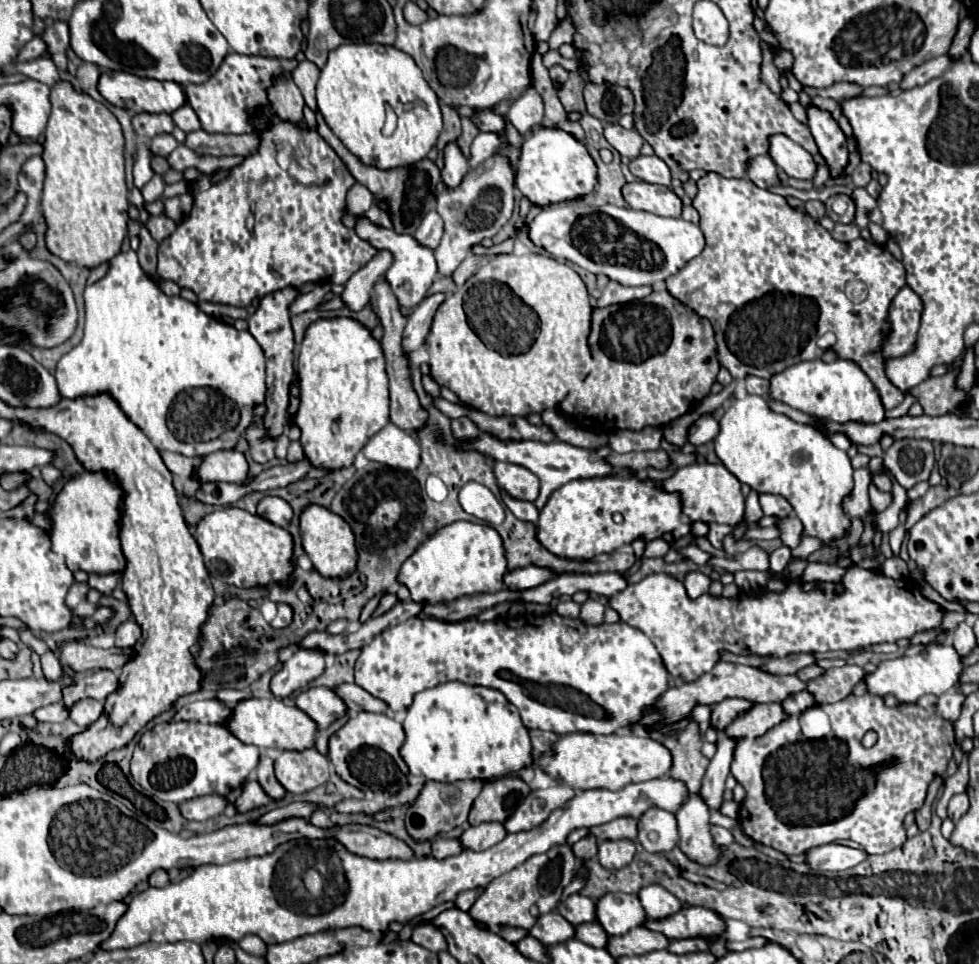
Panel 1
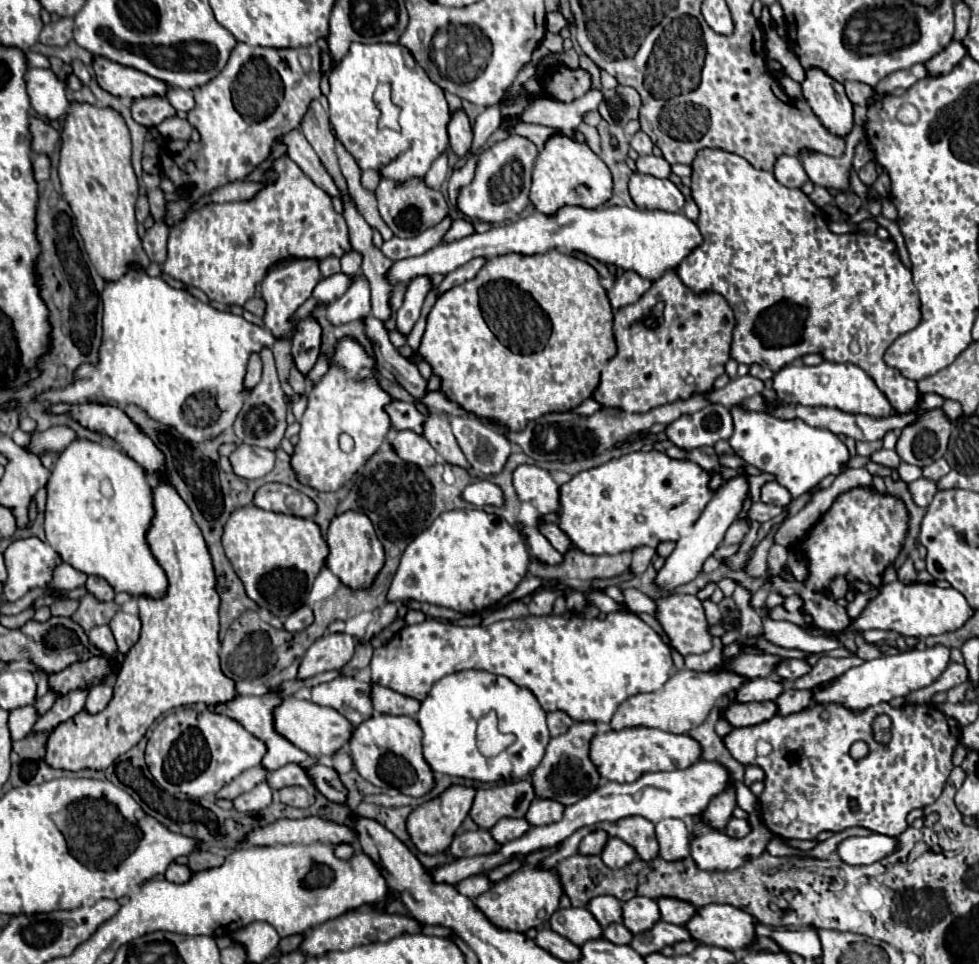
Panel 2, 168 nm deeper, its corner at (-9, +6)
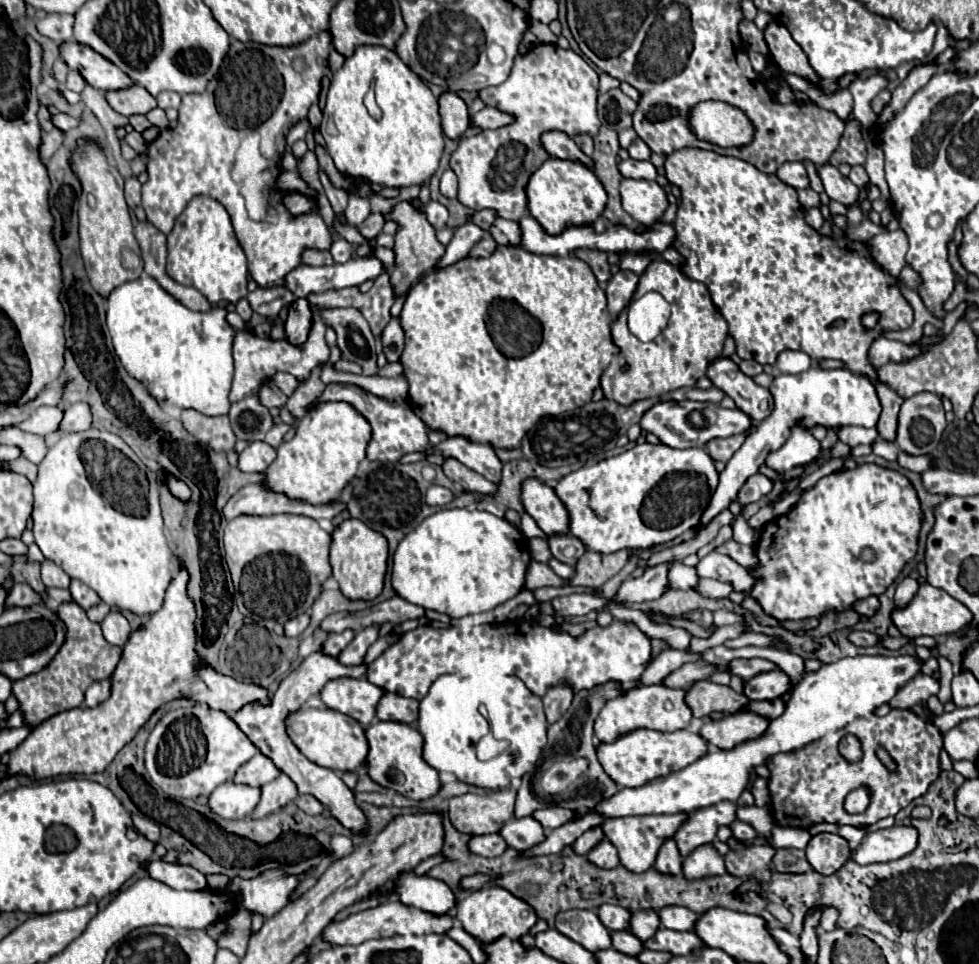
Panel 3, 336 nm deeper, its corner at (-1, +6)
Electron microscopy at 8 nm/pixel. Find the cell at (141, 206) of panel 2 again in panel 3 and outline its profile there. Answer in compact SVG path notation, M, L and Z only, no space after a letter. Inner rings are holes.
M138 178L126 180L126 202L130 208L136 208L140 204L140 182L138 182Z

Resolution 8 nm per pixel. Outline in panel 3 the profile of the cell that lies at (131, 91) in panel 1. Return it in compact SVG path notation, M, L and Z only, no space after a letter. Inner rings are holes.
M66 42L60 46L60 54L64 56L70 70L80 72L90 86L102 92L122 90L134 84L128 78L128 74L124 74L118 66L114 66L110 60L106 60L104 56L100 56L98 52L94 52L84 44Z

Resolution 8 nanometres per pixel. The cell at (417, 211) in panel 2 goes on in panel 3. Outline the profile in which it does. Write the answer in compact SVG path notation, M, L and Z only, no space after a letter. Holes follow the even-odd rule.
M408 200L398 202L388 214L384 214L384 218L388 222L398 224L398 232L394 234L394 240L396 240L396 244L394 244L396 270L392 270L390 280L392 280L392 286L396 286L396 294L402 294L404 290L408 290L416 282L416 278L424 270L430 270L438 262L438 258L444 254L446 248L436 240L436 228L428 222L426 212L412 206L412 202L408 202Z

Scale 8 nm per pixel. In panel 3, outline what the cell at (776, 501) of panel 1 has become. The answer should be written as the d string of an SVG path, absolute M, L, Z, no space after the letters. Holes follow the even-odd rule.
M754 474L742 486L738 502L740 504L752 504L752 502L758 502L762 496L768 496L770 492L772 492L772 480L766 478L766 476L762 476L762 474Z

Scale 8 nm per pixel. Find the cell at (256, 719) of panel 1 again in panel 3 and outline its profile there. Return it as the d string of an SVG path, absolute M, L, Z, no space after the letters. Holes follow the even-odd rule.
M300 708L288 714L286 732L308 760L312 760L318 766L332 768L336 772L348 772L362 766L368 754L364 728L346 714L340 714L330 708Z

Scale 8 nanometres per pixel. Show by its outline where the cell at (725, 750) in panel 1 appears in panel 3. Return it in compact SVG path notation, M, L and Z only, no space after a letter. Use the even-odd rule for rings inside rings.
M718 802L716 806L708 806L708 810L696 810L696 814L690 814L688 820L674 834L680 854L688 856L696 846L712 842L716 838L718 828L732 824L734 818L734 802Z

